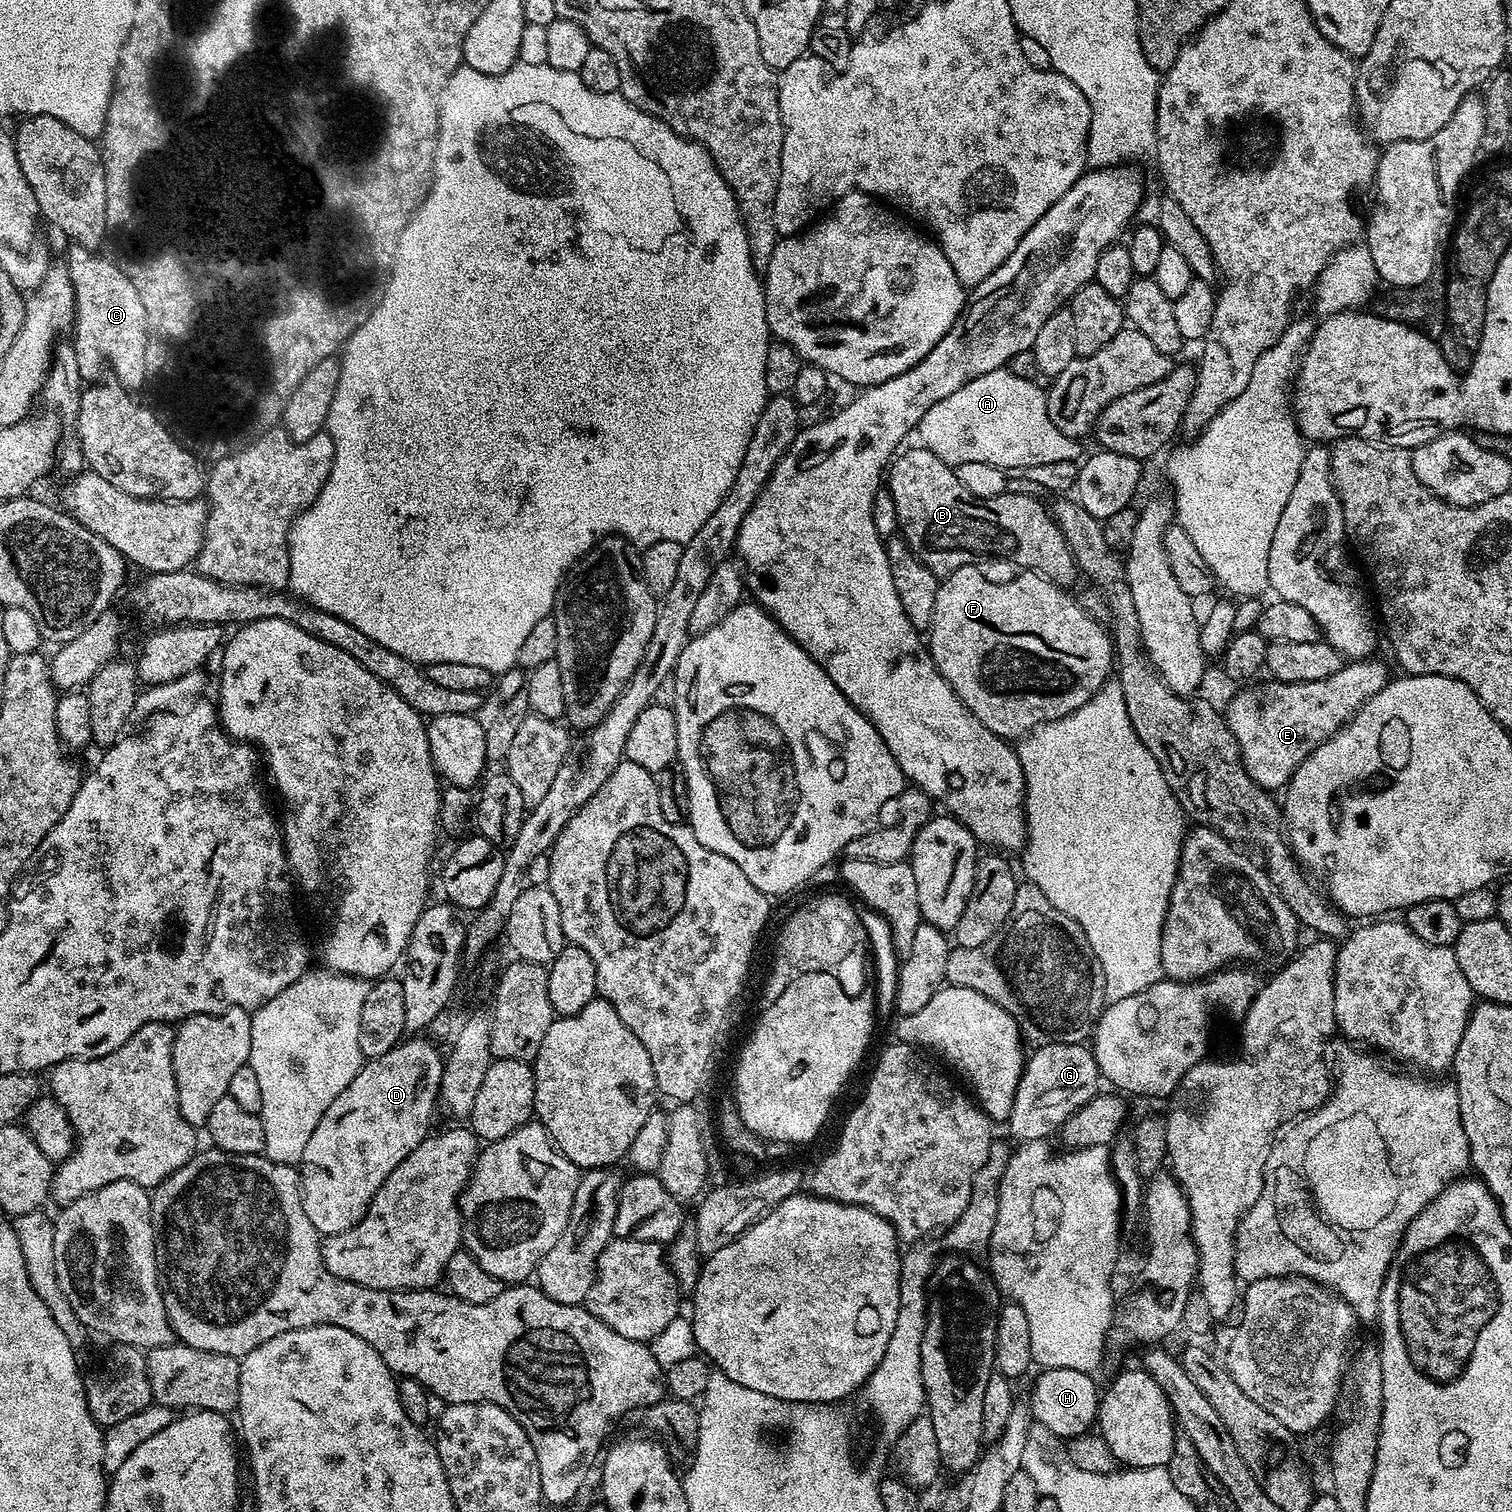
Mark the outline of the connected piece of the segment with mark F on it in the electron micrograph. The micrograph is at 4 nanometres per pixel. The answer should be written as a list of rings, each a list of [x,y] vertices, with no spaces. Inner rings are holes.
[[[976,566],[960,568],[941,583],[936,618],[930,630],[930,635],[932,635],[932,644],[930,643],[932,661],[935,662],[936,669],[946,678],[948,685],[956,691],[956,696],[968,707],[968,711],[979,718],[990,731],[996,736],[1005,738],[1017,736],[1017,738],[1020,738],[1041,725],[1051,723],[1052,720],[1061,720],[1063,716],[1069,714],[1071,708],[1081,708],[1082,705],[1090,702],[1096,692],[1104,684],[1107,684],[1113,675],[1114,644],[1112,648],[1112,640],[1104,633],[1103,626],[1086,609],[1079,608],[1064,593],[1067,591],[1061,585],[1053,584],[1051,580],[1039,574],[1020,574],[1024,576],[1010,581],[1009,584],[995,584],[994,581],[987,580],[978,569],[979,567]]]

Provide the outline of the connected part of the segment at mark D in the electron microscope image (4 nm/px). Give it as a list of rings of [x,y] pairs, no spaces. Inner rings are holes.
[[[408,1038],[397,1044],[396,1047],[391,1048],[386,1055],[379,1057],[378,1062],[369,1063],[367,1066],[361,1068],[360,1073],[354,1078],[354,1082],[350,1082],[348,1089],[346,1089],[337,1100],[337,1108],[329,1112],[328,1115],[320,1121],[314,1134],[310,1136],[310,1142],[306,1144],[306,1150],[302,1154],[298,1165],[298,1175],[300,1178],[300,1191],[304,1198],[306,1218],[310,1218],[310,1222],[315,1226],[321,1237],[325,1238],[330,1235],[338,1235],[340,1232],[350,1231],[352,1227],[359,1223],[359,1221],[367,1215],[372,1200],[375,1198],[375,1195],[378,1194],[379,1188],[386,1182],[387,1176],[429,1135],[430,1129],[428,1129],[428,1123],[432,1120],[432,1111],[438,1108],[440,1079],[444,1073],[445,1061],[442,1052],[440,1056],[439,1050],[435,1047],[437,1047],[437,1045],[433,1043],[431,1039]]]

